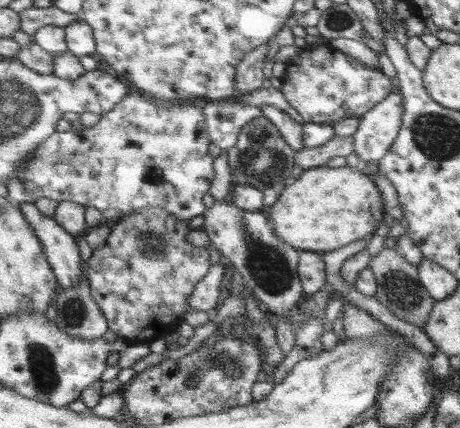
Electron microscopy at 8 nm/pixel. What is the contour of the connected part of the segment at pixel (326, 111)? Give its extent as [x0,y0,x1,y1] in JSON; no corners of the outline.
[280,43,394,124]

